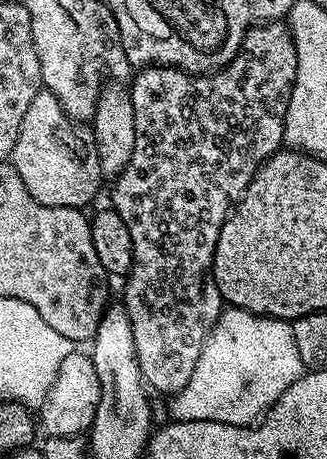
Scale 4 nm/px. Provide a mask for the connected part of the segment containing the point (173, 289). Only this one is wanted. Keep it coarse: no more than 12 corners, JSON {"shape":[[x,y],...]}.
{"shape":[[289,25],[143,66],[113,179],[143,383],[192,380],[220,228],[284,142]]}

